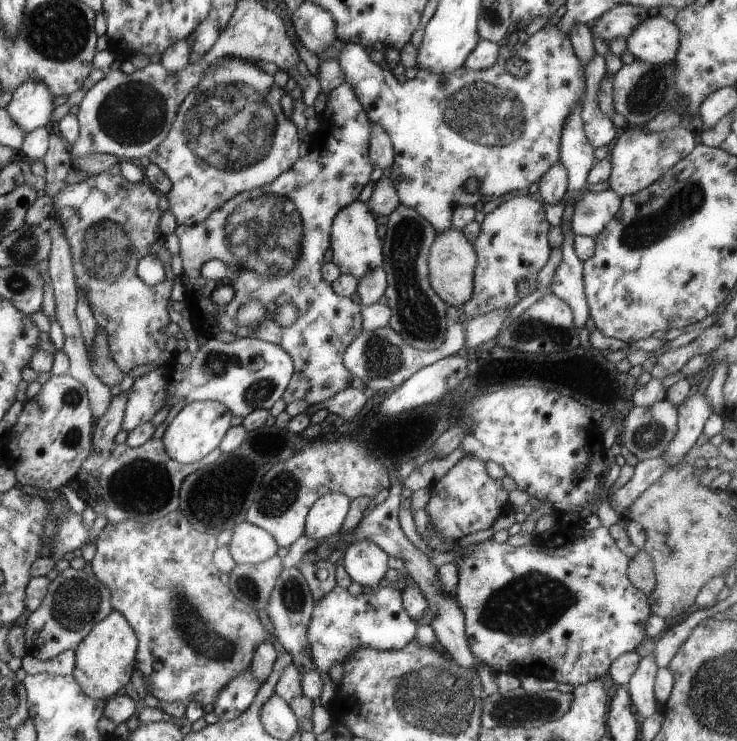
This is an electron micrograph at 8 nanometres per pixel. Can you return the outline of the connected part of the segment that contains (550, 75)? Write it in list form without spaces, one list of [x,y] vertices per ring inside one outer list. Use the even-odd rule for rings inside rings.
[[[546,24],[535,34],[530,35],[524,44],[518,42],[514,46],[509,46],[505,41],[501,44],[496,62],[486,69],[473,71],[468,70],[468,68],[462,65],[458,70],[454,70],[454,72],[450,72],[450,74],[434,74],[434,72],[426,72],[426,70],[419,68],[416,77],[408,79],[404,84],[400,84],[394,74],[392,74],[392,71],[384,70],[379,65],[375,65],[370,59],[370,55],[368,55],[368,52],[366,52],[361,44],[346,43],[346,46],[342,48],[342,52],[338,54],[337,59],[339,60],[340,68],[342,68],[346,82],[354,88],[354,92],[356,96],[358,96],[358,102],[362,104],[362,108],[366,111],[368,118],[372,123],[378,124],[393,142],[394,162],[391,167],[392,174],[390,175],[390,182],[392,182],[394,188],[396,188],[400,203],[414,208],[414,210],[426,218],[426,220],[432,224],[432,228],[435,228],[439,233],[451,227],[453,212],[458,206],[468,204],[468,206],[474,207],[476,202],[481,201],[487,203],[495,198],[502,197],[508,192],[527,191],[529,186],[535,182],[539,182],[542,175],[546,174],[546,171],[550,170],[552,165],[558,164],[560,161],[560,136],[562,134],[562,128],[564,128],[564,122],[566,122],[566,118],[568,118],[568,112],[570,112],[574,106],[580,104],[580,100],[585,97],[586,92],[585,65],[578,60],[570,36],[562,34],[562,30],[558,30],[557,25],[550,24]],[[516,54],[518,54],[518,58],[522,58],[522,60],[526,60],[526,62],[530,64],[528,74],[522,76],[522,78],[516,78],[516,76],[512,76],[510,72],[506,72],[506,62],[510,60],[510,56],[515,56]],[[400,175],[402,175],[402,180],[398,181],[396,177]],[[474,178],[480,182],[479,191],[474,194],[468,193],[464,186],[468,180]]]

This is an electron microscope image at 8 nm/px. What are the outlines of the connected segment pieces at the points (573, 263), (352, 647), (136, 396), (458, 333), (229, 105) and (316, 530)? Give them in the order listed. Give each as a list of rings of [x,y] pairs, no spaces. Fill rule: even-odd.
[[[571,228],[564,232],[562,244],[562,262],[556,268],[550,286],[552,293],[572,308],[574,326],[584,328],[589,317],[589,306],[584,290],[583,262],[576,256],[574,250],[575,234]]]
[[[335,586],[332,592],[327,592],[322,600],[313,603],[312,618],[308,625],[307,639],[312,650],[312,656],[316,663],[316,671],[320,674],[330,672],[334,662],[343,662],[358,648],[376,648],[376,650],[398,650],[404,648],[412,638],[415,638],[418,630],[417,622],[414,622],[403,605],[401,593],[396,588],[371,588],[365,589],[358,596],[352,596],[348,589]]]
[[[104,171],[81,183],[68,183],[52,198],[52,213],[72,250],[77,288],[86,294],[97,325],[108,334],[114,362],[125,373],[140,364],[156,364],[156,370],[138,378],[129,389],[121,424],[121,430],[128,433],[151,421],[165,406],[166,390],[174,371],[172,363],[179,355],[178,340],[164,332],[171,323],[168,302],[175,275],[170,265],[172,256],[165,244],[167,235],[160,227],[160,197],[145,181],[130,182],[122,175]],[[145,256],[158,256],[165,268],[166,278],[154,286],[148,286],[137,275],[139,260]]]
[[[462,320],[459,322],[450,321],[447,328],[447,338],[436,350],[418,350],[410,346],[395,328],[384,327],[378,330],[363,331],[355,338],[344,354],[344,364],[354,376],[365,382],[366,389],[372,393],[377,390],[390,390],[400,388],[410,376],[421,368],[447,357],[463,353],[465,342],[464,326]]]
[[[237,55],[220,57],[206,67],[198,86],[180,104],[168,136],[147,154],[150,162],[157,164],[171,180],[172,190],[166,198],[179,225],[200,224],[230,198],[272,184],[298,162],[301,144],[298,128],[284,114],[280,106],[281,94],[283,91],[274,82],[274,77],[267,74],[261,64]]]
[[[330,492],[322,495],[308,512],[303,534],[318,541],[334,537],[346,520],[350,503],[350,498],[344,494]]]

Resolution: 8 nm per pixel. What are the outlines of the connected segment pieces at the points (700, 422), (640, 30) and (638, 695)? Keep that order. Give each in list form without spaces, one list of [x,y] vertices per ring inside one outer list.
[[[696,392],[690,398],[686,398],[677,408],[678,432],[668,444],[662,458],[668,462],[668,466],[679,464],[686,456],[686,452],[696,444],[696,440],[703,433],[703,428],[708,417],[714,413],[712,406],[708,404],[706,395]]]
[[[650,15],[634,28],[626,42],[635,60],[660,66],[675,61],[679,38],[680,30],[674,22],[662,15]]]
[[[654,655],[645,656],[640,660],[636,672],[626,686],[636,714],[644,718],[657,711],[654,678],[658,669]]]

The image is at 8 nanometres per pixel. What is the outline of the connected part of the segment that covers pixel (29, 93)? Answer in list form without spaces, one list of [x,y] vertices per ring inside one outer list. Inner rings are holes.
[[[28,80],[16,88],[12,100],[5,108],[12,120],[24,130],[32,132],[35,128],[49,127],[55,108],[54,96],[43,82]]]

